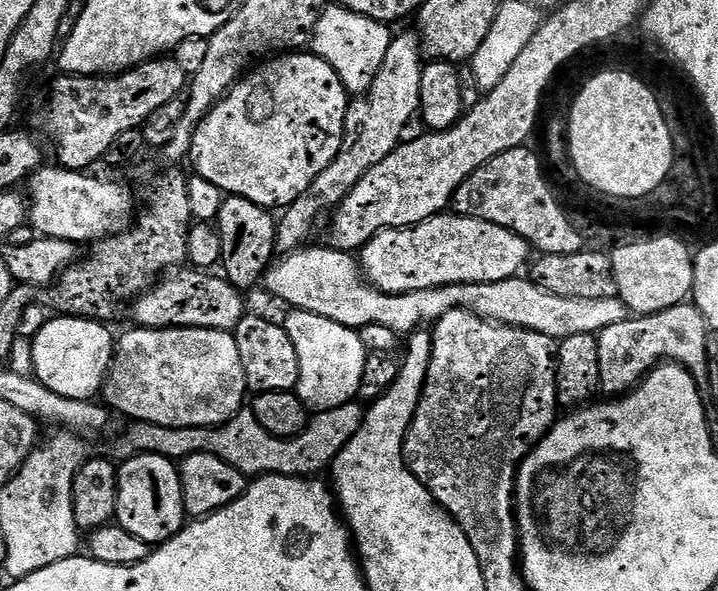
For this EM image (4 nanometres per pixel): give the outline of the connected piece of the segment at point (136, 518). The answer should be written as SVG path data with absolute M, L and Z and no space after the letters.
M157 452L132 454L127 459L118 468L115 523L134 534L134 538L142 538L149 546L165 544L170 537L179 534L186 523L179 467Z

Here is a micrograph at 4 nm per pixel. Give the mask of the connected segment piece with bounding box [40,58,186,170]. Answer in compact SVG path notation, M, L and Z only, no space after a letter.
M153 58L147 64L111 76L57 75L48 96L48 105L40 112L44 132L56 143L61 165L73 170L88 170L95 160L103 161L110 142L131 128L140 128L158 106L177 99L185 91L186 73L175 58Z

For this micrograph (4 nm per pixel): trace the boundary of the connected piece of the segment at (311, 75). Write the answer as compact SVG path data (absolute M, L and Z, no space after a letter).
M280 54L267 62L261 63L264 64L261 68L259 66L253 67L247 75L237 80L229 88L228 93L205 114L204 120L196 128L196 133L192 135L190 161L192 160L198 175L206 178L206 182L214 182L214 186L221 188L227 195L250 198L250 202L254 202L258 206L269 210L283 210L289 204L293 204L298 198L302 198L302 194L306 194L306 190L310 190L314 178L318 178L318 174L322 174L322 170L326 170L326 166L330 166L330 162L334 162L344 137L346 110L350 103L350 95L348 96L347 90L344 89L345 81L320 56L315 54L307 54L308 56L300 55L304 54Z

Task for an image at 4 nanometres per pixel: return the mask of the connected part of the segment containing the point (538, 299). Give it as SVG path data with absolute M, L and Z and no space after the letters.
M305 246L297 248L294 252L281 255L264 273L263 287L268 287L272 296L277 296L284 304L289 304L289 309L298 312L318 314L322 318L330 318L341 324L343 328L359 330L370 324L388 326L399 334L411 334L425 326L435 325L450 310L467 308L468 311L478 314L483 320L495 320L498 324L510 324L515 328L522 328L528 332L537 332L548 336L553 342L571 338L573 334L599 334L606 330L606 326L615 326L618 322L629 319L628 307L620 301L619 296L610 298L574 298L554 294L548 288L542 287L535 279L513 278L502 282L486 282L485 284L451 284L430 290L414 290L406 294L390 294L378 290L369 284L361 267L360 261L351 252L344 252L341 248L325 246L325 248L312 248Z

